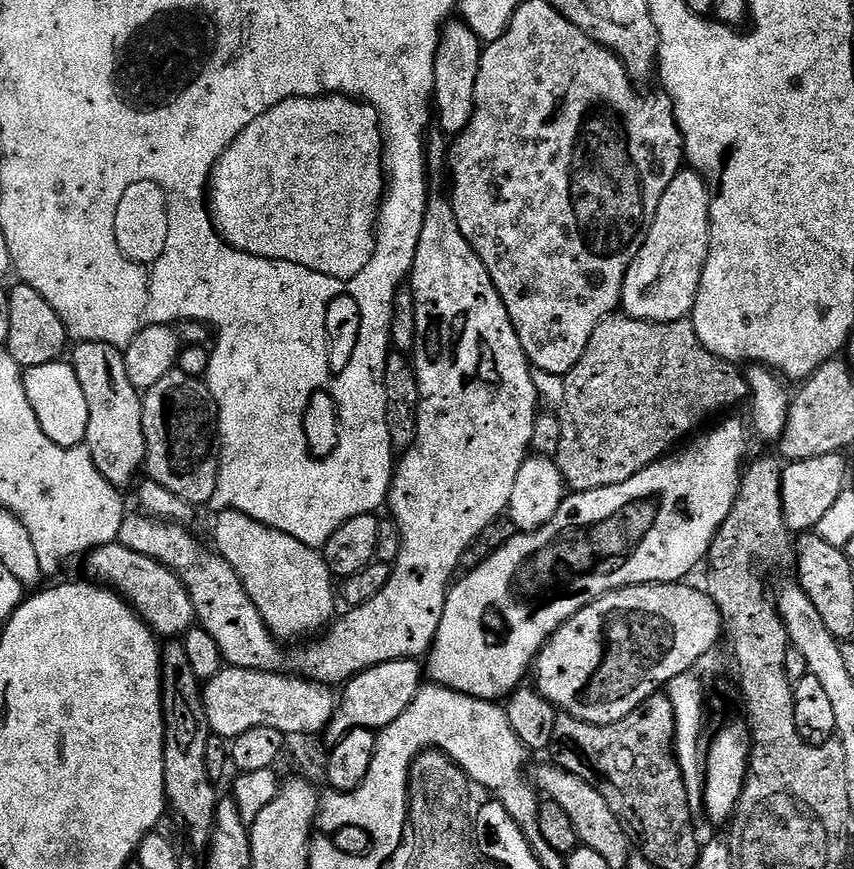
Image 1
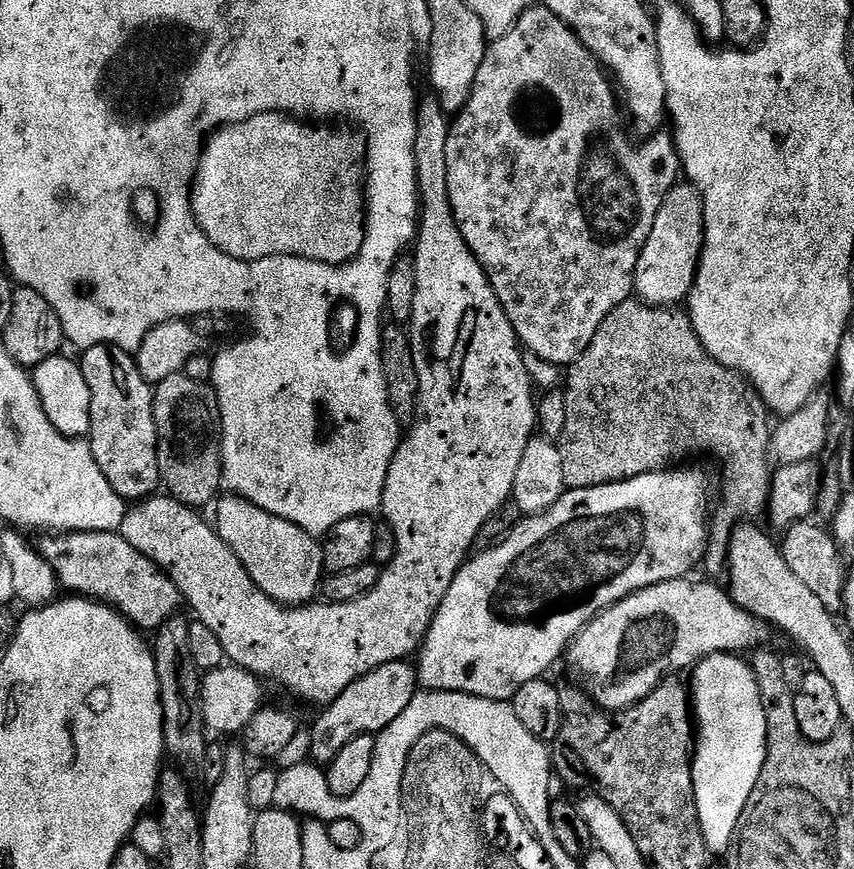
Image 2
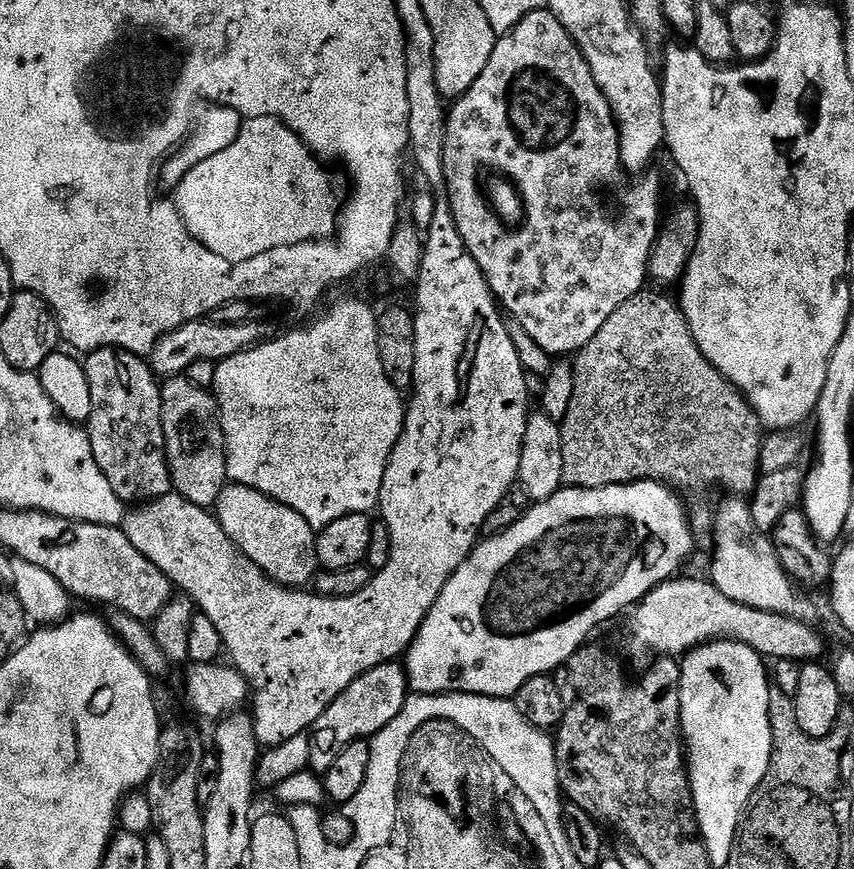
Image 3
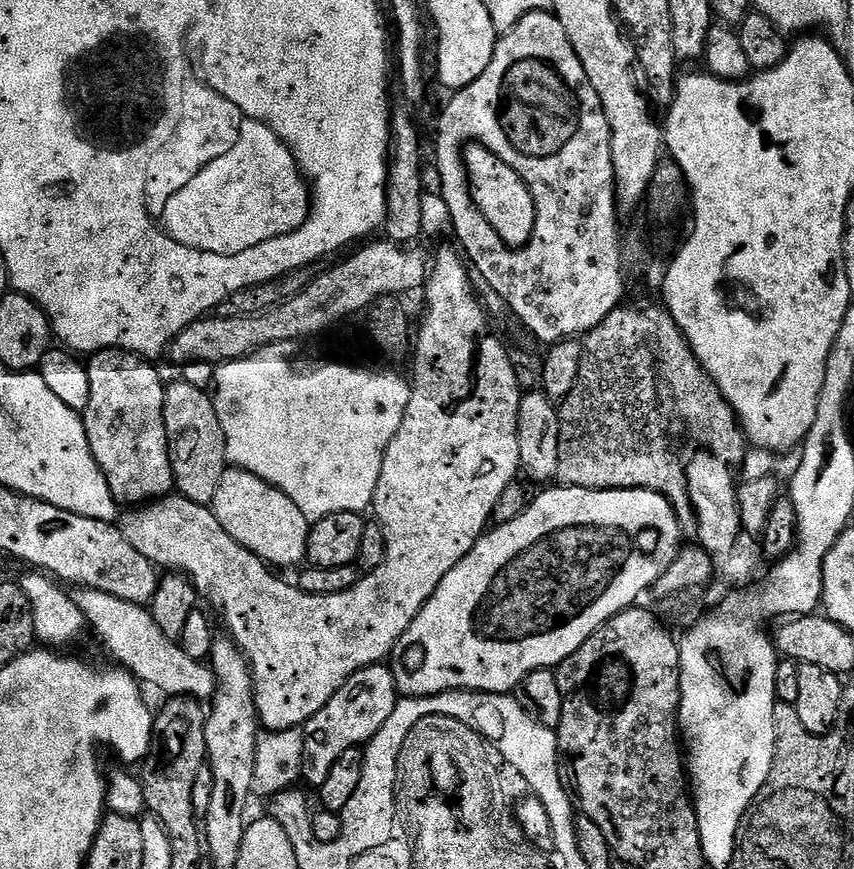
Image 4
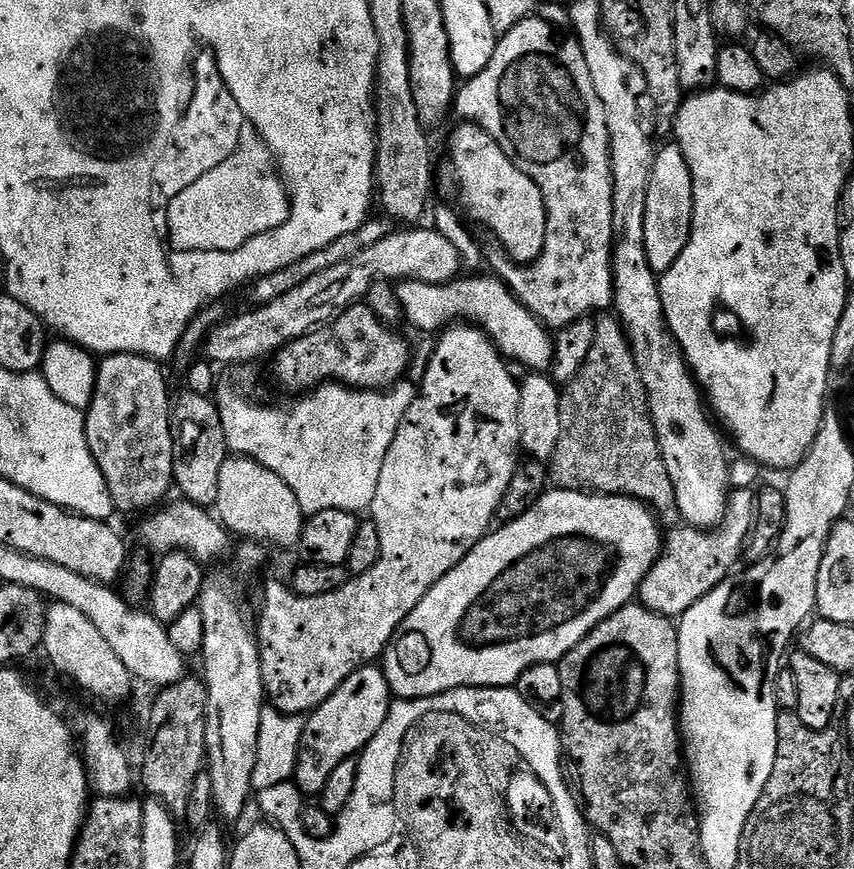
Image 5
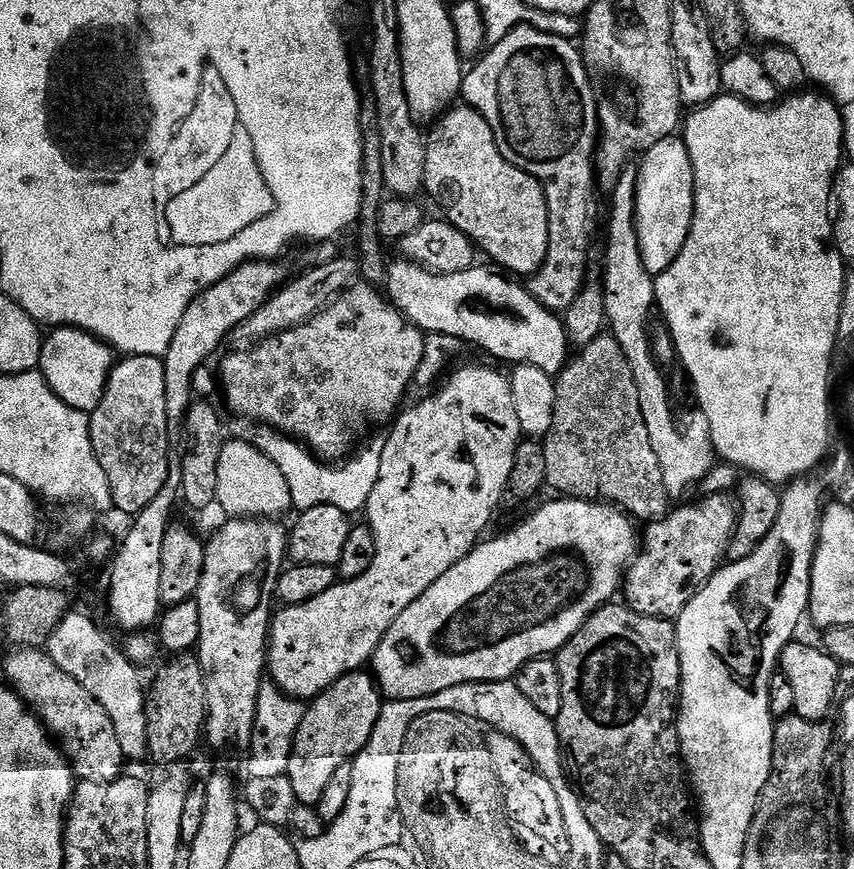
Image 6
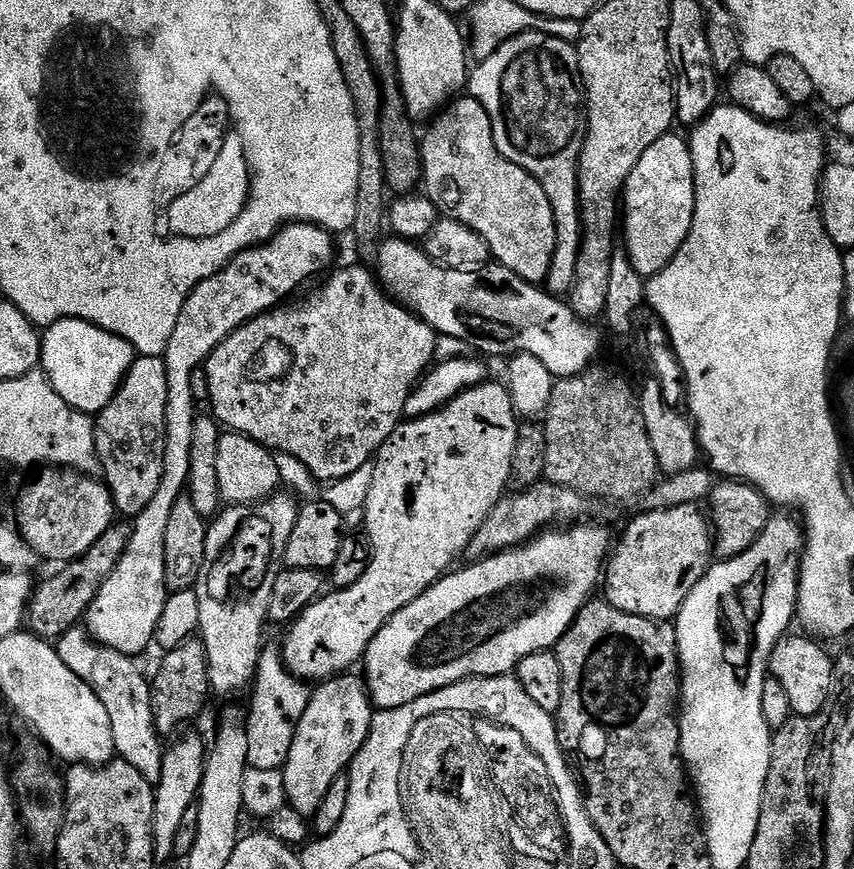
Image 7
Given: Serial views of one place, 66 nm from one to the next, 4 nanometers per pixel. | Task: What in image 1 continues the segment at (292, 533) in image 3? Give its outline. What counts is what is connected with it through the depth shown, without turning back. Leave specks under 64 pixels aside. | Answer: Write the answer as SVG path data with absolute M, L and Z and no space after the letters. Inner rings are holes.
M221 512L215 518L216 529L212 532L213 538L216 539L215 551L219 552L226 562L230 562L230 566L234 566L246 594L250 594L265 626L277 641L285 642L284 640L292 640L295 636L311 637L331 625L337 615L338 588L323 555L317 549L306 546L298 542L298 538L292 538L290 534L271 528L241 512Z

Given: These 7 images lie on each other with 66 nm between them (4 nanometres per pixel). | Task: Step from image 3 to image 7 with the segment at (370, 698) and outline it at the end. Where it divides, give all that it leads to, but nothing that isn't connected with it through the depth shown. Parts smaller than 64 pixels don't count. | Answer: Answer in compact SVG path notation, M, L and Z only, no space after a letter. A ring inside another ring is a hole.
M341 674L328 680L319 681L312 688L312 697L306 706L306 714L302 714L302 722L298 722L298 730L294 734L294 746L290 746L290 754L283 766L284 799L287 807L298 810L306 818L315 817L318 806L322 806L322 798L326 798L326 790L334 783L334 778L347 773L353 758L362 750L366 738L370 734L370 726L374 715L374 705L368 699L368 690L363 679L356 674Z

